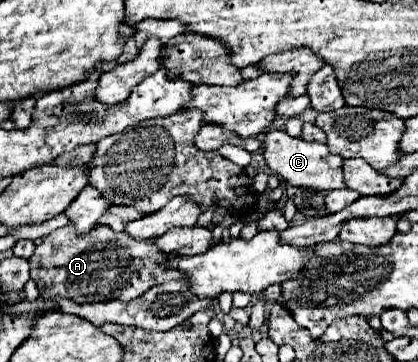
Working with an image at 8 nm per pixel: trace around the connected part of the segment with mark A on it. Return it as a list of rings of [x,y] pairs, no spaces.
[[[64,226],[48,234],[44,242],[36,246],[30,258],[30,276],[42,298],[66,296],[78,300],[78,304],[108,300],[128,302],[142,296],[152,286],[186,278],[186,272],[170,268],[168,260],[174,256],[166,256],[158,250],[154,240],[156,238],[134,240],[132,236],[126,236],[124,232],[118,234],[108,226],[96,226],[88,234],[78,236],[74,226]]]

